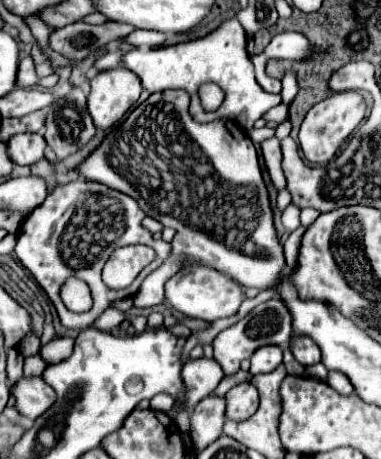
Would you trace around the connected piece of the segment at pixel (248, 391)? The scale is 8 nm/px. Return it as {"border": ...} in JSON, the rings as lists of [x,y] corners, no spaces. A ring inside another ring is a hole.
{"border":[[[251,382],[237,384],[227,392],[227,416],[233,420],[245,420],[257,412],[259,392]]]}

